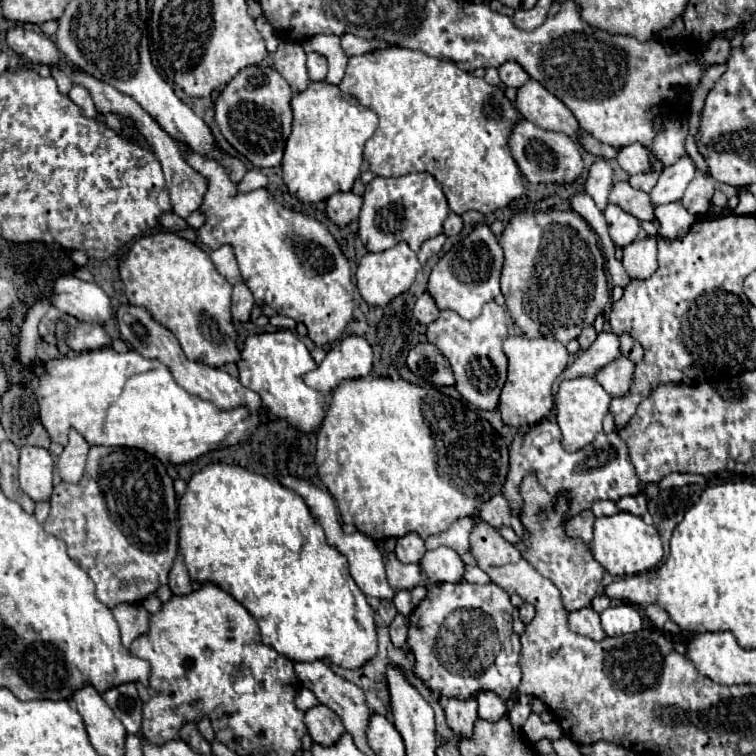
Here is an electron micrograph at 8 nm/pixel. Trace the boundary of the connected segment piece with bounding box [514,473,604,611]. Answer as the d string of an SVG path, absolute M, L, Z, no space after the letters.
M534 473L522 479L520 483L520 495L524 499L524 509L520 513L520 521L524 527L524 535L520 535L520 543L514 547L520 551L520 555L544 577L548 577L562 593L564 609L566 611L580 611L590 605L590 601L600 591L604 569L600 563L592 559L588 543L584 543L580 537L568 537L564 523L568 521L568 509L570 509L570 497L566 491L560 491L556 495L550 495L538 481Z

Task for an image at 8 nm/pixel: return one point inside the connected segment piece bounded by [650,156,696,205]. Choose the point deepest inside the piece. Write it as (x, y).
(673, 182)

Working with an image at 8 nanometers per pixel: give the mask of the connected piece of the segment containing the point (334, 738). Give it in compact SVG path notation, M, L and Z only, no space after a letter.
M316 705L310 711L306 711L304 723L314 743L324 745L324 747L338 743L340 737L344 735L344 725L340 723L338 715L324 705Z

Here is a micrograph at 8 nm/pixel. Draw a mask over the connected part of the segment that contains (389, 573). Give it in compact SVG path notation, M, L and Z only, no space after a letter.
M390 555L390 561L386 563L386 577L396 591L410 591L422 581L418 565L402 565L394 555Z

